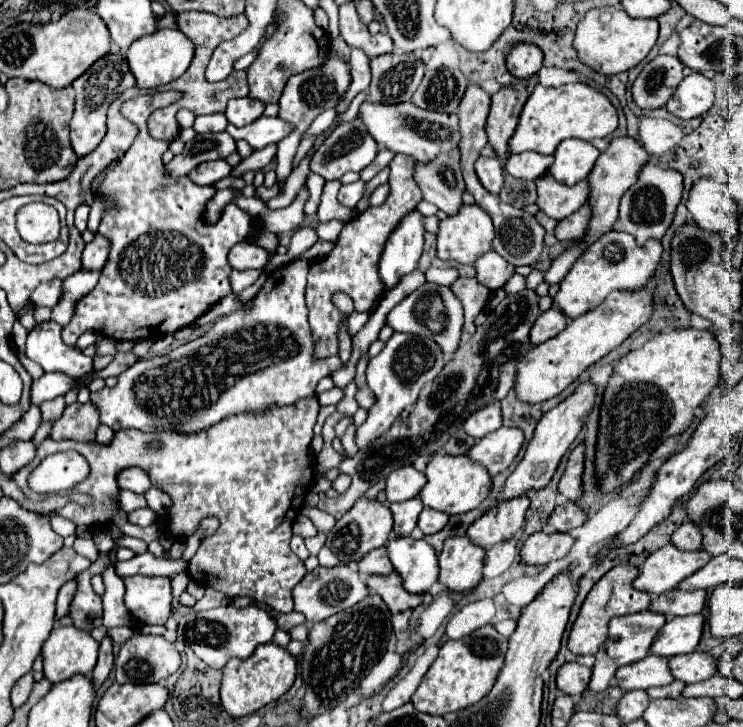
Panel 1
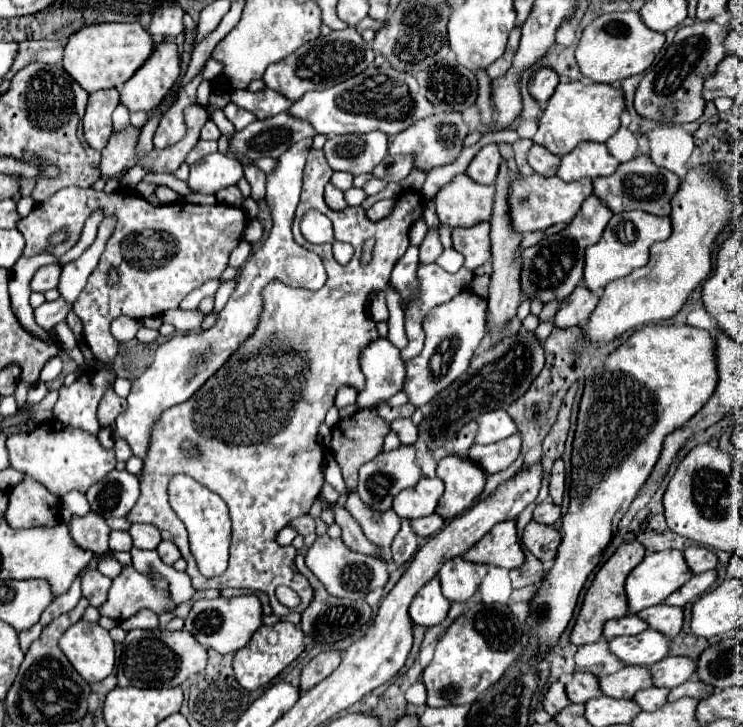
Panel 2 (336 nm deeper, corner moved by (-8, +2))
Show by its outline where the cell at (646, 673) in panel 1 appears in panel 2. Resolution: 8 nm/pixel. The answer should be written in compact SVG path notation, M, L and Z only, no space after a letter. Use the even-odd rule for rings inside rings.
M623 666L615 674L601 678L601 690L609 698L633 698L639 690L651 686L651 670L645 666Z

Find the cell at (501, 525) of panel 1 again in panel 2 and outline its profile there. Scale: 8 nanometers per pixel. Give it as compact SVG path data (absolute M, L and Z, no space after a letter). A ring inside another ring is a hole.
M515 520L499 522L499 526L493 526L467 554L463 554L469 562L483 562L483 564L495 564L503 566L507 570L519 568L525 562L525 554L521 550L519 538L517 538L517 526Z

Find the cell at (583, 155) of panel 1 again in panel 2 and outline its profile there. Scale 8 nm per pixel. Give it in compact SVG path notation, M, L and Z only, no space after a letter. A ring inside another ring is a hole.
M581 142L573 152L561 156L561 166L557 176L565 182L573 182L579 178L597 178L609 176L617 170L619 162L613 158L605 144L597 142Z

